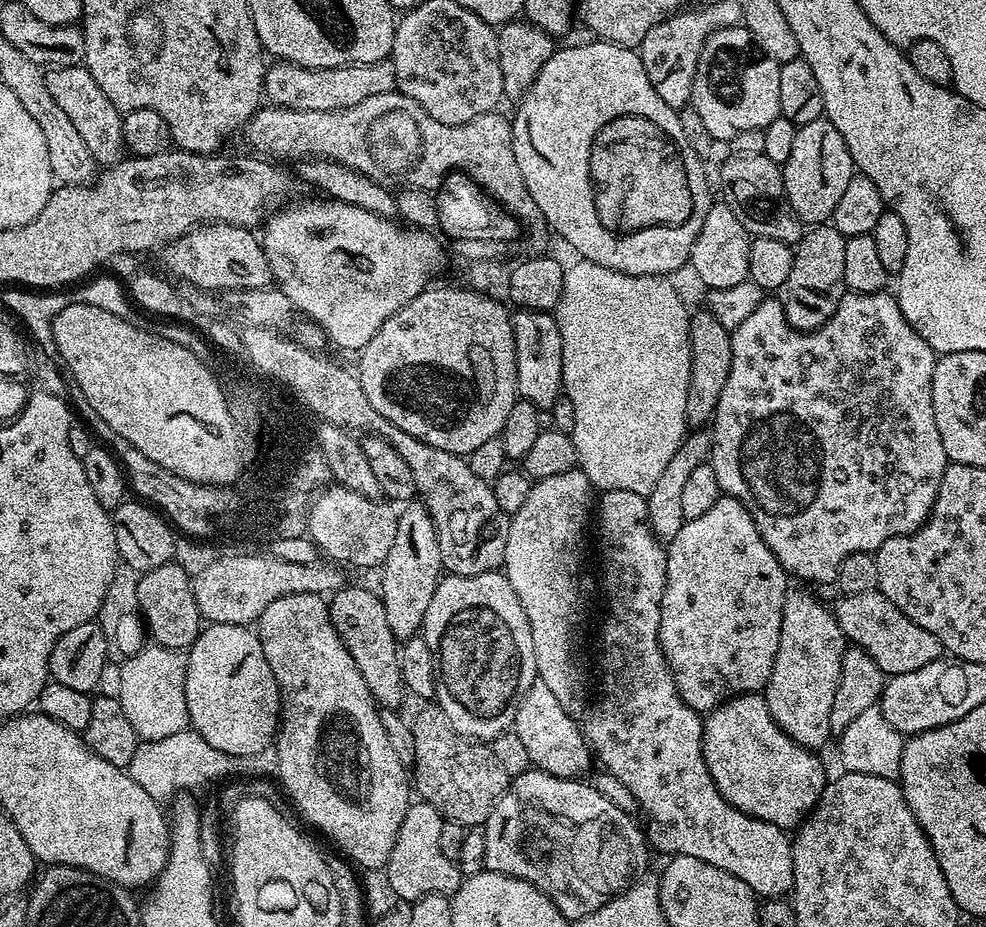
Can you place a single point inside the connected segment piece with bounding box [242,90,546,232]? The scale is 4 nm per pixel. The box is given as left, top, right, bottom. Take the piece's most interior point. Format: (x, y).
(389, 138)

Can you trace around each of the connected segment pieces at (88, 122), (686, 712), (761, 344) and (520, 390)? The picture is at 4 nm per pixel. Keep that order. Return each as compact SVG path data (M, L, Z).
M83 66L54 68L47 73L45 82L50 88L51 97L70 118L79 137L86 142L97 165L111 166L119 162L126 152L122 138L124 117L120 109L114 106L114 102L110 102L106 94L102 94L102 86L94 82L90 70Z
M610 490L609 492L603 493L599 497L598 500L598 512L600 508L600 564L604 567L604 612L608 617L604 620L604 625L601 626L600 632L604 635L604 641L601 642L600 648L600 672L604 675L604 689L600 692L600 701L595 704L594 707L587 713L588 721L583 721L582 727L584 729L584 738L588 742L589 749L594 753L595 759L597 761L600 760L603 767L608 771L610 774L614 775L615 778L618 778L618 781L624 782L626 786L630 788L632 794L634 794L634 798L637 800L639 804L639 811L641 813L648 815L648 828L646 824L646 836L647 839L650 841L651 847L653 849L656 848L660 852L668 852L667 854L671 854L672 856L693 856L694 858L698 858L702 862L706 862L710 866L718 866L718 870L726 870L730 874L734 874L738 878L742 878L742 882L746 882L746 886L750 886L750 890L755 892L757 897L760 898L784 898L791 893L792 890L792 883L794 882L794 862L792 861L792 842L789 836L789 833L785 831L785 829L779 828L778 826L774 826L770 822L762 822L758 818L754 818L750 814L746 814L742 810L738 810L737 808L732 808L726 802L726 798L722 798L722 794L718 790L718 786L714 786L714 778L710 778L710 774L708 773L708 767L706 766L706 762L704 761L704 755L702 754L702 734L704 733L704 722L701 716L701 713L694 711L690 706L686 706L686 702L681 698L678 694L678 690L674 686L674 678L672 677L671 672L668 670L668 660L662 654L662 650L660 649L660 599L662 598L662 590L664 589L665 582L666 582L666 558L668 557L665 545L661 543L661 541L657 538L654 533L652 533L652 528L648 524L648 502L647 499L643 496L639 496L638 494L634 494L634 490Z
M848 292L841 298L838 310L834 310L834 314L830 319L821 326L811 330L801 330L792 327L792 323L786 318L783 303L776 298L765 298L752 314L747 315L746 320L742 322L736 329L731 331L732 334L732 357L730 358L730 378L726 378L726 387L722 390L722 398L718 398L718 406L716 413L713 414L710 421L710 431L712 434L712 450L710 453L710 463L714 470L714 478L718 478L718 486L721 493L725 496L732 496L738 502L742 502L742 506L746 506L746 510L750 514L750 518L754 518L754 526L758 528L758 534L762 536L762 542L766 542L766 546L770 546L770 550L774 554L774 558L778 558L778 562L784 567L784 571L789 577L798 579L800 582L808 582L804 580L817 580L818 583L824 584L835 581L840 563L846 558L850 558L850 554L858 554L859 552L876 553L882 546L882 542L886 542L890 538L898 538L905 536L911 532L917 532L923 524L928 523L928 515L932 513L934 502L938 498L938 490L940 483L944 477L944 472L948 469L950 463L946 454L946 446L942 446L942 434L938 434L938 422L934 422L934 398L932 397L932 379L934 378L934 366L938 359L938 354L932 347L925 342L918 334L918 330L912 328L910 322L906 322L906 318L902 314L902 310L898 306L895 295L883 292Z
M517 309L512 316L517 361L517 393L541 410L550 410L562 394L561 332L551 313Z

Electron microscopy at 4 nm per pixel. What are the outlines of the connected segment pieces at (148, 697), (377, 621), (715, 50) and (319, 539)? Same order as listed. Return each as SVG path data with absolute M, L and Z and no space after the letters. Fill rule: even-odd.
M149 643L121 664L124 665L120 668L118 699L122 702L122 710L126 710L126 719L130 726L134 726L141 741L167 738L189 727L186 710L188 657L183 651Z
M345 586L327 601L328 613L332 619L338 638L350 650L350 658L354 658L354 666L358 666L358 674L362 674L362 682L366 682L366 690L374 697L380 708L399 709L406 697L402 666L400 665L400 644L390 630L390 621L386 619L386 606L379 595L368 588L351 588Z
M743 26L719 28L702 46L690 106L698 110L706 130L710 130L714 138L730 141L734 134L765 128L780 116L779 73L780 65L752 41L750 30Z
M328 486L311 501L311 504L312 508L307 509L306 532L316 543L317 549L323 555L324 552L328 555L325 557L329 561L339 562L344 566L353 564L356 568L375 569L383 565L386 554L390 554L390 545L394 543L398 515L397 509L391 503L380 498L371 500L354 490Z

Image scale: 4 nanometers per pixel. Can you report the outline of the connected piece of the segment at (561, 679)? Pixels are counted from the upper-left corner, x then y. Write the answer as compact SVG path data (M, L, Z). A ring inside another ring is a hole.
M579 467L535 481L530 494L526 494L526 502L522 502L518 511L511 513L502 565L502 571L510 586L514 586L514 594L518 594L518 602L522 602L522 610L526 610L526 618L530 622L537 677L554 693L554 698L562 702L562 710L574 717L579 717L589 707L588 672L580 657L580 623L584 620L584 604L580 601L580 551L584 548L588 511L594 508L592 495L593 486Z

